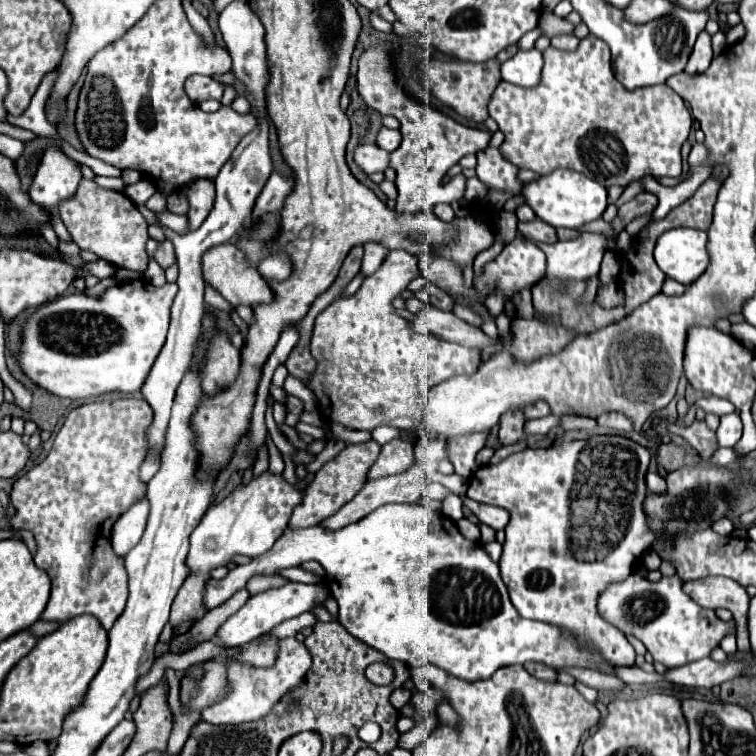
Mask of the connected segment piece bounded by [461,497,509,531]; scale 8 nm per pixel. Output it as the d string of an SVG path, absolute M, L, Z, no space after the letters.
M461 497L461 500L464 506L469 507L469 509L475 513L475 517L477 517L481 523L493 527L495 531L501 531L501 529L507 527L507 523L509 523L509 511L505 511L505 509L501 509L501 507L491 507L491 505L475 503L475 501L471 501L471 499L467 497Z

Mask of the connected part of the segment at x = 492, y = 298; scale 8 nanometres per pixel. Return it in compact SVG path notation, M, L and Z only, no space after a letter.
M489 295L487 299L485 299L485 307L489 309L489 313L493 315L493 317L497 317L501 311L503 311L503 307L505 307L505 303L507 303L507 299L503 297L503 295Z

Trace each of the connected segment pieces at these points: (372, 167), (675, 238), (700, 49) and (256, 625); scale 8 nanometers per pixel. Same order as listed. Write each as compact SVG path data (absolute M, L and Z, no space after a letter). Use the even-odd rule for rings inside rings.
M359 145L355 149L355 161L367 175L383 173L389 167L389 151L377 145Z
M671 229L657 239L655 261L667 277L691 285L709 267L707 241L707 233L699 229Z
M705 31L699 33L697 37L697 43L695 43L695 49L687 61L687 69L685 73L687 75L697 75L697 73L703 73L709 65L711 65L711 59L713 59L713 51L711 51L711 35L707 35Z
M287 583L283 587L277 589L267 589L263 593L251 595L249 601L235 613L231 615L217 631L217 643L221 647L235 647L235 645L243 645L267 631L271 631L275 625L297 617L301 613L313 611L319 605L325 605L329 597L329 591L321 585L321 583L313 583L313 585L305 585L305 583Z

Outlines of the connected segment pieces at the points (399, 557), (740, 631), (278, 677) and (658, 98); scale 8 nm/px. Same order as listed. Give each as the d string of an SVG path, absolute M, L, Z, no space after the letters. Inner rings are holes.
M389 503L375 509L361 521L335 531L321 525L297 531L287 529L267 553L255 557L247 565L231 569L221 581L211 581L205 591L205 605L213 609L225 603L233 593L243 589L253 575L275 575L283 569L299 567L311 559L321 563L327 573L329 591L339 605L341 625L357 639L365 641L391 659L407 663L409 667L433 663L463 681L489 679L499 667L515 663L523 665L527 661L539 661L551 665L553 669L577 665L605 671L609 667L609 663L599 653L583 649L575 639L565 635L555 625L519 617L517 609L509 601L499 565L485 553L481 543L465 539L449 517L419 503Z
M705 577L705 579L687 581L683 585L683 589L701 607L729 609L735 615L739 653L747 653L751 649L749 647L749 633L747 633L747 609L749 609L751 597L747 595L743 585L739 585L737 581L731 581L727 577Z
M287 637L279 641L279 657L273 667L269 669L255 669L251 665L231 663L229 665L229 679L231 679L231 693L221 699L219 703L207 707L203 711L203 721L213 725L239 725L249 721L259 721L265 717L277 701L281 701L289 689L299 687L303 683L303 677L307 677L311 669L311 653L307 653L307 647L297 641L295 637Z
M595 35L585 37L579 49L573 53L549 47L545 49L543 59L545 65L541 83L535 85L535 89L523 89L501 81L489 101L489 115L497 121L505 135L501 151L513 165L531 169L539 175L549 175L553 169L573 169L591 179L597 179L603 187L625 187L643 175L681 175L681 145L691 129L691 113L683 99L669 89L669 85L643 87L635 91L623 89L623 85L613 75L609 47Z

